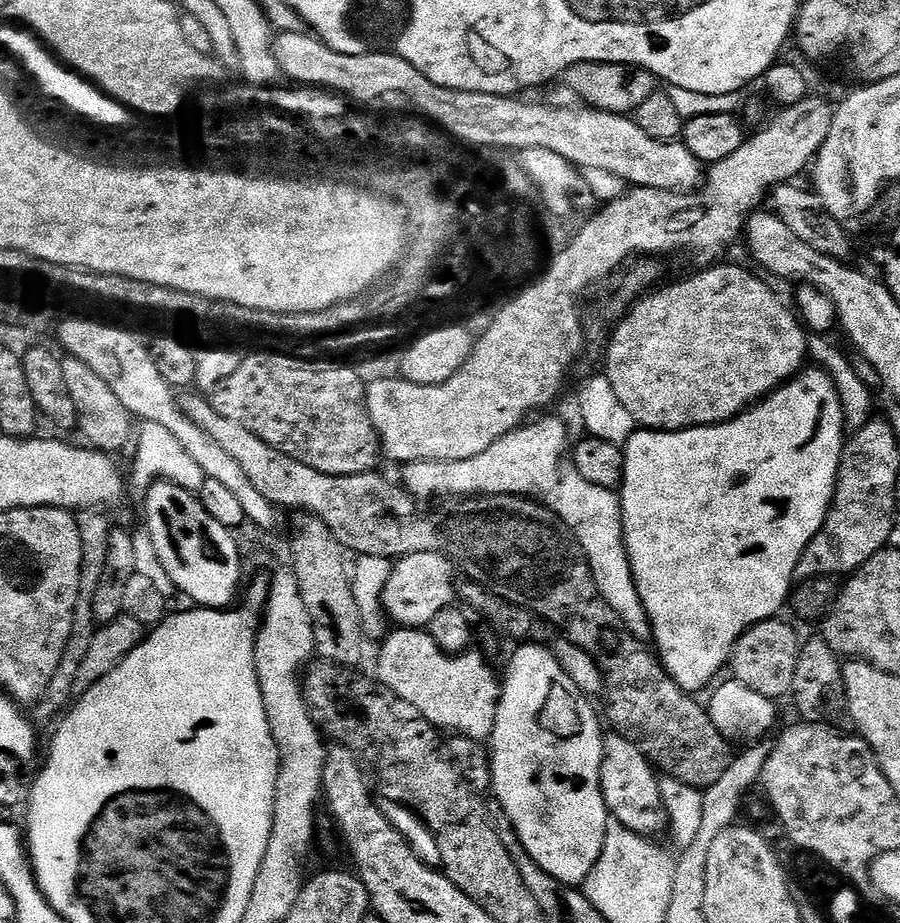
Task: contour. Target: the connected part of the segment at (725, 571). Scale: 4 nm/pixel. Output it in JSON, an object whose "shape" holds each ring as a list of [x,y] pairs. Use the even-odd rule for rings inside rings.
{"shape":[[[809,370],[801,371],[799,374],[792,377],[787,384],[776,389],[771,396],[760,401],[759,404],[752,405],[747,412],[741,412],[739,416],[735,416],[733,420],[728,420],[724,424],[707,424],[701,428],[683,428],[680,432],[658,432],[655,430],[638,430],[628,439],[623,445],[625,469],[624,482],[620,492],[621,499],[624,505],[625,515],[625,533],[628,543],[629,554],[631,562],[635,571],[635,579],[639,585],[639,590],[642,593],[642,599],[647,605],[648,614],[651,622],[658,629],[658,642],[660,638],[660,648],[658,644],[658,655],[668,673],[676,680],[679,688],[683,688],[689,694],[700,694],[700,691],[719,674],[724,668],[724,663],[731,658],[732,652],[737,651],[741,636],[753,628],[756,624],[761,624],[764,620],[770,620],[781,615],[780,607],[789,603],[790,597],[794,591],[794,583],[792,579],[798,576],[798,569],[800,566],[800,559],[804,557],[804,552],[810,546],[810,542],[815,539],[817,534],[824,528],[827,523],[830,513],[834,508],[832,499],[837,499],[838,484],[836,488],[836,479],[840,476],[840,463],[844,460],[844,432],[846,433],[846,421],[844,415],[844,408],[842,402],[839,400],[839,392],[836,389],[835,382],[830,377],[827,371],[822,372],[808,372]]]}

